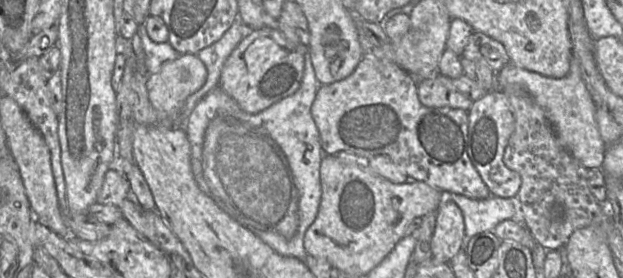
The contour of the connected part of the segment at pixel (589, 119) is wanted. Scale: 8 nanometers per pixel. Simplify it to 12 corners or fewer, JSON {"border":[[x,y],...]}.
{"border":[[574,58],[565,77],[512,62],[495,89],[526,91],[560,146],[601,169],[607,146]]}

